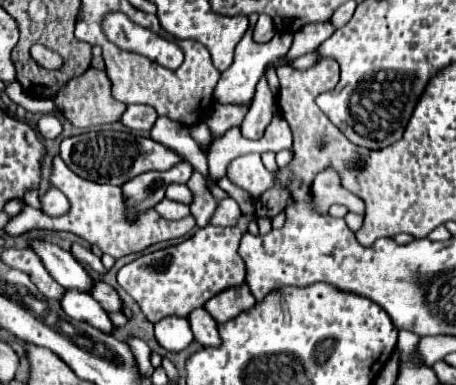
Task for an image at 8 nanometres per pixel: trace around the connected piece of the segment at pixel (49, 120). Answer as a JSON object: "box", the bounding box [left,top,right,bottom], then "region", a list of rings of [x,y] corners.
{"box":[38,115,62,139],"region":[[[42,115],[40,121],[38,121],[38,133],[44,137],[44,139],[54,139],[58,137],[62,131],[62,125],[58,121],[58,117],[54,115]]]}

